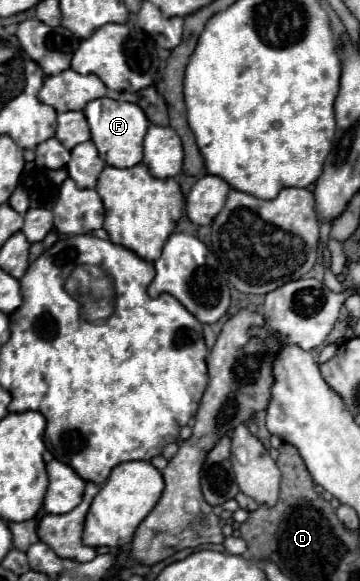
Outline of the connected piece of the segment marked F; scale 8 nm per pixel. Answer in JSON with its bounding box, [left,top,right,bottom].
[83,98,149,168]

